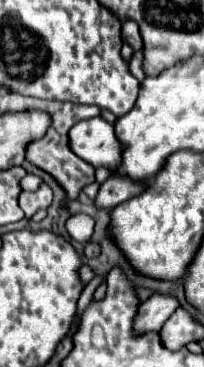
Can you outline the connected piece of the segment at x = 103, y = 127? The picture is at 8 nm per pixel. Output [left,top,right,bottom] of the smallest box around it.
[69,117,125,171]

